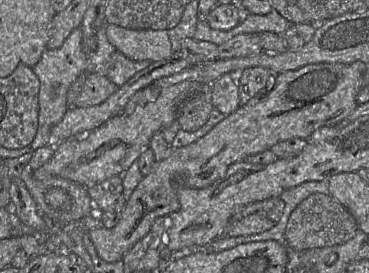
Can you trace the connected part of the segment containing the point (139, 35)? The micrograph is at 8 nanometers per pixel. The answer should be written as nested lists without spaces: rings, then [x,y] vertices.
[[[108,23],[106,34],[109,42],[126,57],[134,61],[150,60],[152,63],[169,59],[173,55],[167,30],[130,29]]]

